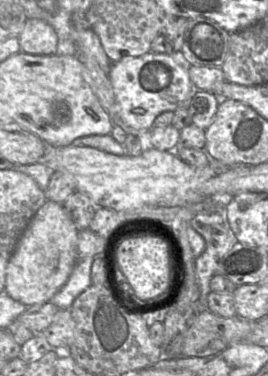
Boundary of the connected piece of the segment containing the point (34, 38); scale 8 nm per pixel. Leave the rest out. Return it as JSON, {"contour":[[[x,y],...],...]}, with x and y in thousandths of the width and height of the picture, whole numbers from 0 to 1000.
{"contour":[[[101,51],[67,106],[90,141],[194,146],[213,136],[213,93],[201,77],[153,51]]]}

